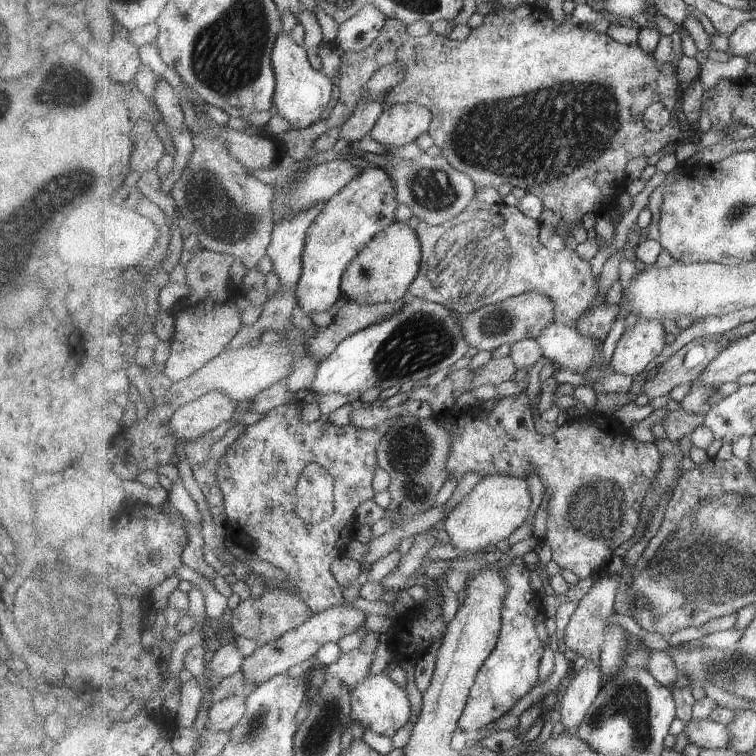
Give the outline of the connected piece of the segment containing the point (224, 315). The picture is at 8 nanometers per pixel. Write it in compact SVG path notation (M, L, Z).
M203 250L193 252L192 259L187 263L187 281L192 292L173 309L176 330L170 342L171 358L165 365L167 377L171 376L174 383L192 376L220 356L244 328L241 324L243 313L236 306L236 300L243 294L231 282L229 272L236 259L223 252Z

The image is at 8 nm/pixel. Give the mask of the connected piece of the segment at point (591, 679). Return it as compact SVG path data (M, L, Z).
M591 660L587 661L587 666L581 672L575 674L564 691L560 704L560 721L565 733L578 736L579 726L583 724L585 715L593 706L605 681L600 666Z

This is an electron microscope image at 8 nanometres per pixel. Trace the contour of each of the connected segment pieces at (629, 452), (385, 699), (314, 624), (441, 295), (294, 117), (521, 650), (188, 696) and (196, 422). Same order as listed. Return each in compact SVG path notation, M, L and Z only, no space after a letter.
M525 391L502 398L491 411L483 410L477 418L470 418L470 414L462 415L456 411L447 413L441 426L452 431L452 457L448 460L450 479L462 479L469 472L477 472L484 477L509 474L517 478L527 478L533 472L538 474L550 496L545 539L551 548L552 560L561 570L570 570L579 579L595 577L597 572L606 570L615 550L638 534L645 494L649 492L649 486L653 484L656 474L661 472L663 454L659 448L654 443L633 439L610 416L597 420L572 420L560 426L557 432L541 436L535 430L531 400Z
M386 672L368 676L352 694L352 718L367 730L392 737L401 730L413 716L412 699L408 690L391 680Z
M346 603L337 608L330 608L325 612L314 613L313 618L281 636L277 640L267 643L251 653L244 661L242 666L245 680L251 684L265 684L268 680L276 676L285 675L287 670L295 664L301 664L305 660L309 660L311 656L315 656L319 652L321 646L325 646L328 642L337 643L343 636L347 634L359 633L365 626L367 615L353 606Z
M473 199L469 210L445 222L433 225L420 221L416 232L420 236L422 262L420 274L412 283L409 298L424 299L448 307L459 316L467 316L488 305L498 304L521 294L547 295L556 304L556 323L572 325L588 312L599 296L599 278L593 274L591 264L575 250L551 251L541 242L542 223L519 208L507 204L487 204Z
M281 32L272 54L273 70L276 72L275 107L279 115L290 123L290 129L301 130L317 124L321 119L321 112L333 98L333 82L322 70L311 66L307 49L287 32Z
M512 564L503 570L503 574L509 582L509 594L504 600L499 642L477 675L468 705L458 722L459 729L469 737L505 716L525 694L534 691L540 683L540 660L544 646L535 630L535 616L544 614L544 598L533 590L529 578L531 572L526 566Z
M192 678L181 685L179 693L180 707L176 714L175 725L181 728L191 728L195 724L195 720L199 718L205 692L199 686L198 680Z
M212 391L179 407L170 423L172 436L181 441L198 440L236 417L237 402L227 394Z

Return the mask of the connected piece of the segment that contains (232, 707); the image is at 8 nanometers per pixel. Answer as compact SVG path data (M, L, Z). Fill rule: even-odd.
M230 696L210 707L206 728L216 733L229 732L244 717L246 710L246 699Z

